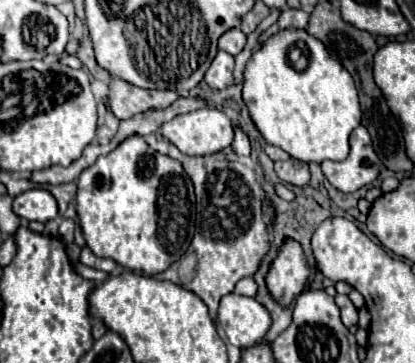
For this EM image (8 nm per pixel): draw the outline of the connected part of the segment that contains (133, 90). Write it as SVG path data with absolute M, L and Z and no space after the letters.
M113 78L109 84L109 108L119 120L127 120L135 114L151 108L167 108L177 100L173 90L143 90L121 78Z

